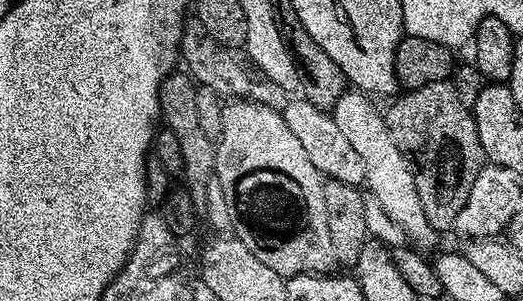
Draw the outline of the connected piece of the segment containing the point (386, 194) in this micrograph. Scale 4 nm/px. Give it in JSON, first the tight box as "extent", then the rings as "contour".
{"extent":[334,91,439,251],"contour":[[[347,91],[334,105],[334,122],[348,139],[348,144],[356,147],[356,155],[360,155],[360,160],[364,163],[364,185],[368,193],[370,188],[369,196],[380,203],[388,219],[399,225],[407,242],[414,249],[427,251],[437,243],[439,230],[428,223],[428,215],[424,215],[424,207],[420,207],[420,191],[416,191],[413,165],[400,151],[400,147],[396,147],[396,139],[392,139],[392,131],[388,131],[383,110],[377,109],[370,101],[373,100],[361,91]]]}

